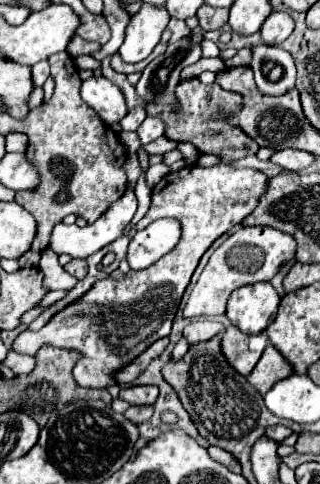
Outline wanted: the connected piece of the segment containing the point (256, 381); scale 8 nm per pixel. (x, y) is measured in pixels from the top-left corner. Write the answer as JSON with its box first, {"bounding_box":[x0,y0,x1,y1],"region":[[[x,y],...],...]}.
{"bounding_box":[247,343,295,395],"region":[[[269,343],[265,347],[263,357],[259,359],[257,367],[251,371],[251,375],[247,379],[257,391],[261,391],[265,395],[275,385],[275,381],[281,381],[283,377],[289,377],[291,373],[295,373],[293,365],[289,365],[285,361],[285,357]]]}

